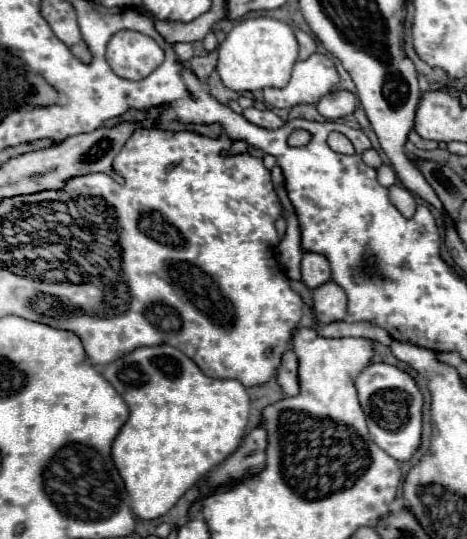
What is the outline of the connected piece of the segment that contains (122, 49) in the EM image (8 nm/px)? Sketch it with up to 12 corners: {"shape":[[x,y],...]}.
{"shape":[[120,30],[106,58],[122,78],[140,80],[164,62],[144,34]]}

